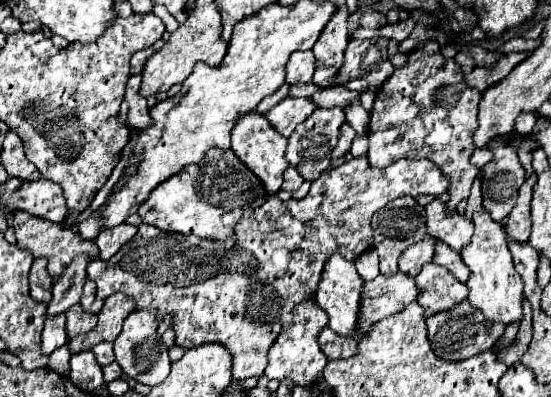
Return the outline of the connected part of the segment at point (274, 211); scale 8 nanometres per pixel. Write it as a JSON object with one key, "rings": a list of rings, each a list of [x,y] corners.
{"rings":[[[365,156],[351,158],[349,162],[325,170],[313,184],[305,198],[281,202],[277,196],[253,210],[245,212],[235,226],[235,238],[221,244],[211,240],[201,240],[197,236],[169,234],[159,228],[139,224],[139,232],[129,240],[109,262],[93,260],[87,266],[87,276],[97,284],[97,296],[105,300],[111,294],[123,292],[135,300],[135,310],[157,312],[157,322],[165,316],[173,316],[171,330],[175,332],[175,344],[181,348],[195,348],[207,342],[219,342],[233,354],[233,380],[243,380],[249,376],[261,378],[267,366],[267,350],[273,346],[275,338],[291,322],[291,310],[315,296],[321,280],[325,262],[333,254],[341,254],[345,260],[355,260],[361,252],[373,246],[371,216],[383,208],[389,200],[409,194],[417,198],[419,194],[443,194],[449,180],[441,170],[427,158],[419,160],[397,160],[387,168],[371,168]]]}

